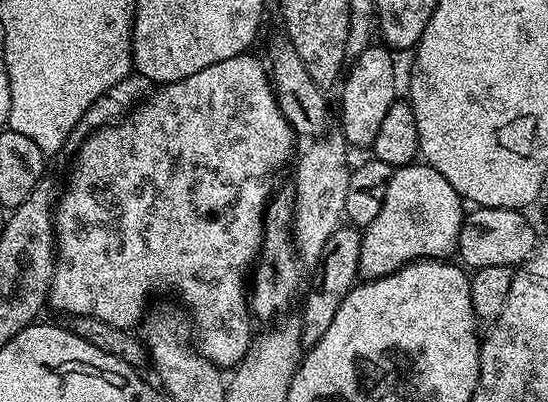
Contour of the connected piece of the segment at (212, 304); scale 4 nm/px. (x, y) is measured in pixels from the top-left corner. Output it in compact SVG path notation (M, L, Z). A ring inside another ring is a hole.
M246 51L231 59L223 59L223 63L211 63L211 67L203 67L203 71L187 75L187 79L179 79L170 85L154 88L154 93L142 105L135 106L122 121L95 130L78 147L77 158L73 161L73 174L70 175L65 190L60 190L53 210L57 264L53 267L49 288L47 305L50 310L58 309L59 312L65 313L64 315L94 317L103 323L111 323L111 327L132 330L140 326L146 316L145 300L152 289L174 289L190 309L188 312L195 326L195 344L206 359L218 369L229 371L245 358L255 333L247 296L247 274L261 251L261 235L265 231L265 207L275 192L273 180L277 177L277 169L283 168L289 160L290 164L295 157L295 134L279 107L270 74L262 58L260 61L251 54L252 52Z

